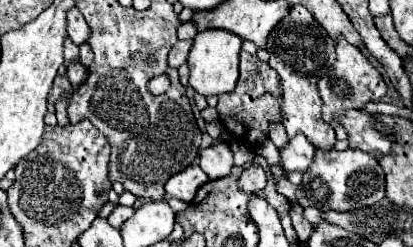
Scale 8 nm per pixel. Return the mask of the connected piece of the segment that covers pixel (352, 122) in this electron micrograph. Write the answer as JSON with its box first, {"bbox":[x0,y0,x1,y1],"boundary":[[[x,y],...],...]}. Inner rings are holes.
{"bbox":[335,110,393,154],"boundary":[[[345,110],[345,114],[337,114],[335,122],[339,122],[345,128],[349,148],[363,150],[369,154],[391,152],[393,138],[385,138],[375,130],[375,122],[371,114],[359,110]]]}

